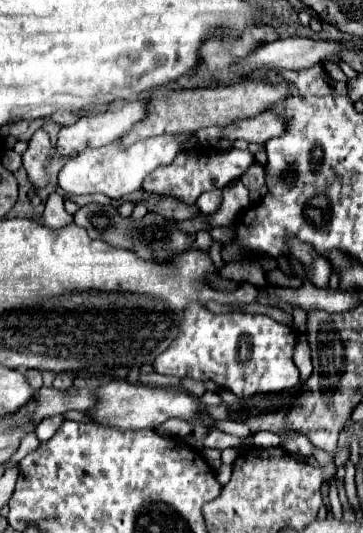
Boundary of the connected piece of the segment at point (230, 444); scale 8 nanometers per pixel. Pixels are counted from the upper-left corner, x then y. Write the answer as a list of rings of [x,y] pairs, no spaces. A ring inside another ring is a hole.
[[[213,428],[205,442],[203,442],[205,448],[215,448],[215,450],[225,450],[225,448],[239,448],[241,446],[241,438],[239,436],[233,436],[233,434],[227,434],[227,432],[221,432],[217,428]]]

